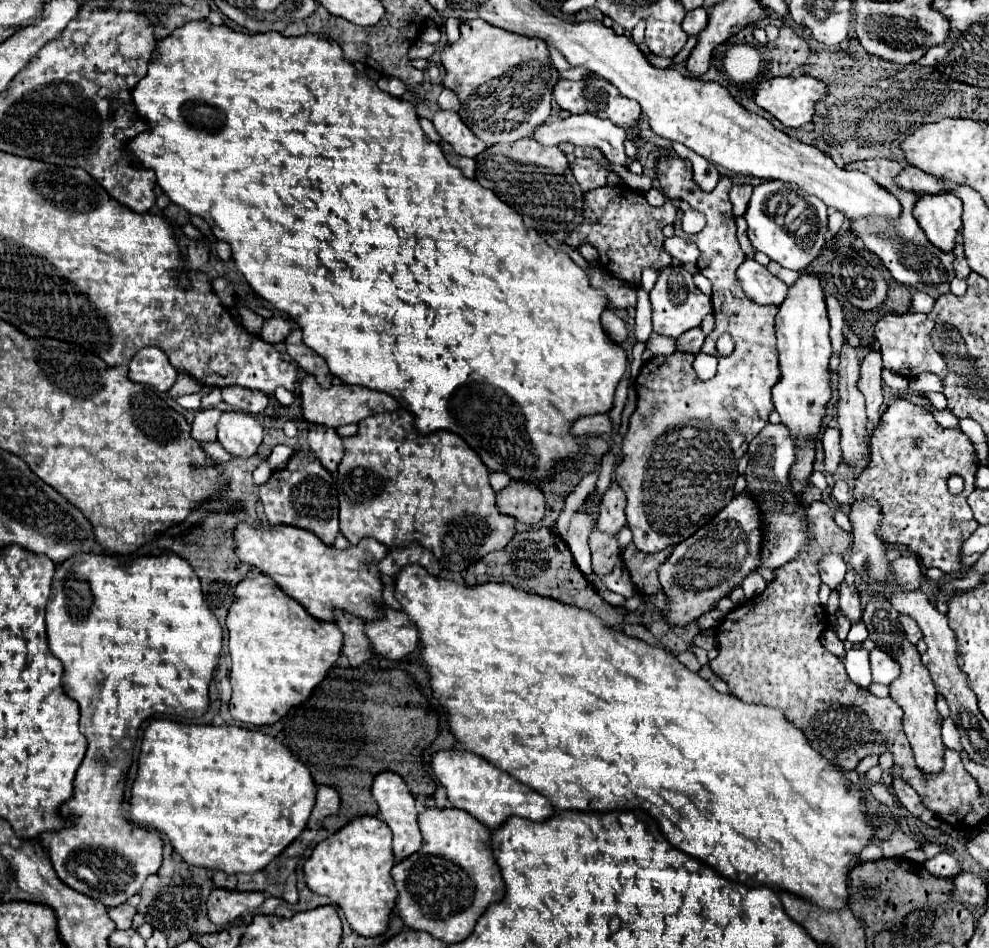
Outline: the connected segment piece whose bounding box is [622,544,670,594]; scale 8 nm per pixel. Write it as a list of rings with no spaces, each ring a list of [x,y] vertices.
[[[628,544],[622,558],[624,558],[624,564],[626,564],[638,592],[650,594],[650,592],[662,590],[662,586],[658,582],[658,570],[656,568],[662,562],[666,562],[668,556],[670,556],[670,550],[660,550],[656,554],[642,554],[640,550],[634,550],[634,544]]]

